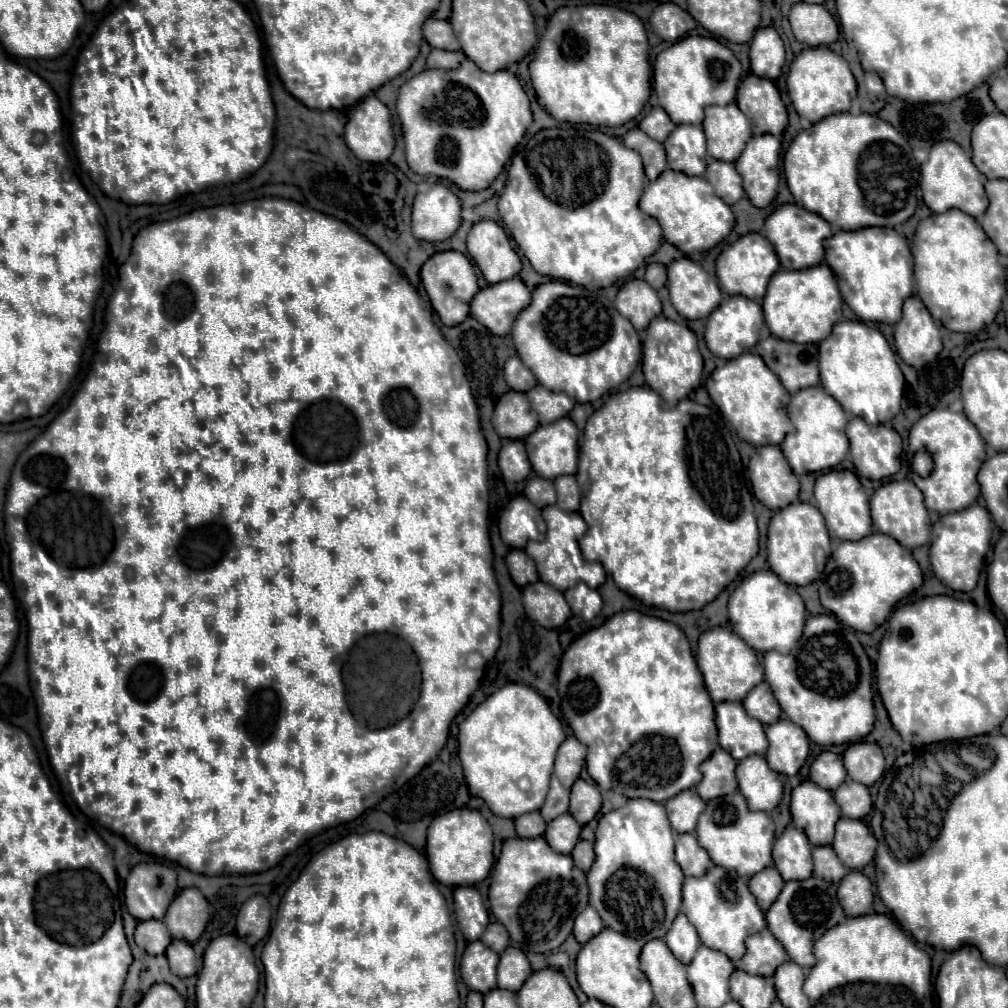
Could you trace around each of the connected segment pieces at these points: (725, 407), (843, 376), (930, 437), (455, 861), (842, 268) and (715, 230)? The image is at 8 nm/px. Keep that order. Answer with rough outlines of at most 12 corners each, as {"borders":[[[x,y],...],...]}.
{"borders":[[[756,353],[706,391],[738,437],[780,445],[790,395]],[[836,323],[820,343],[828,395],[868,425],[906,383],[884,335]],[[934,409],[910,429],[910,451],[934,469],[912,475],[926,507],[966,509],[980,495],[986,445],[964,413]],[[454,809],[428,827],[432,875],[476,885],[494,863],[480,811]],[[894,229],[838,231],[824,249],[864,323],[894,325],[914,261]],[[666,169],[640,209],[684,253],[716,247],[732,209],[704,177]]]}

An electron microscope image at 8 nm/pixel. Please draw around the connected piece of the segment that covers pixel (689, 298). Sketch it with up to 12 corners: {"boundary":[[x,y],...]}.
{"boundary":[[688,257],[668,265],[668,291],[684,319],[722,301],[716,279]]}

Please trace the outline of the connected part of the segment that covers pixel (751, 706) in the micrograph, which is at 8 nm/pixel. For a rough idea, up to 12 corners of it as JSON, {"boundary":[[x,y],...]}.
{"boundary":[[766,681],[742,701],[764,725],[780,719],[780,705]]}

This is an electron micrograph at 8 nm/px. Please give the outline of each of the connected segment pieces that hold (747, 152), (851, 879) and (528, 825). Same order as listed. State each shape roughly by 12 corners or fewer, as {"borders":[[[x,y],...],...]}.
{"borders":[[[752,137],[734,165],[748,199],[768,207],[780,183],[780,139]],[[850,871],[838,887],[846,917],[872,909],[872,883]],[[538,811],[514,819],[518,837],[534,839],[546,831]]]}

